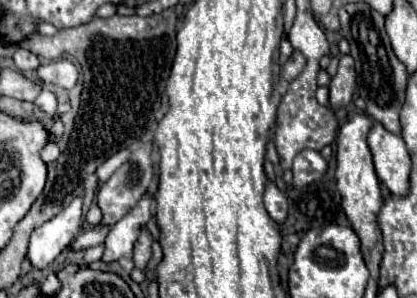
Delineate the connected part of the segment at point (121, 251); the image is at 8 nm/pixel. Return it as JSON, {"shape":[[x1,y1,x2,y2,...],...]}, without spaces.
{"shape":[[146,192,140,202,130,210,130,214,126,214,118,224,112,226,104,240,102,262,118,262,120,258,132,258,134,242,138,240,140,230,152,218,152,206,154,198,150,192]]}

